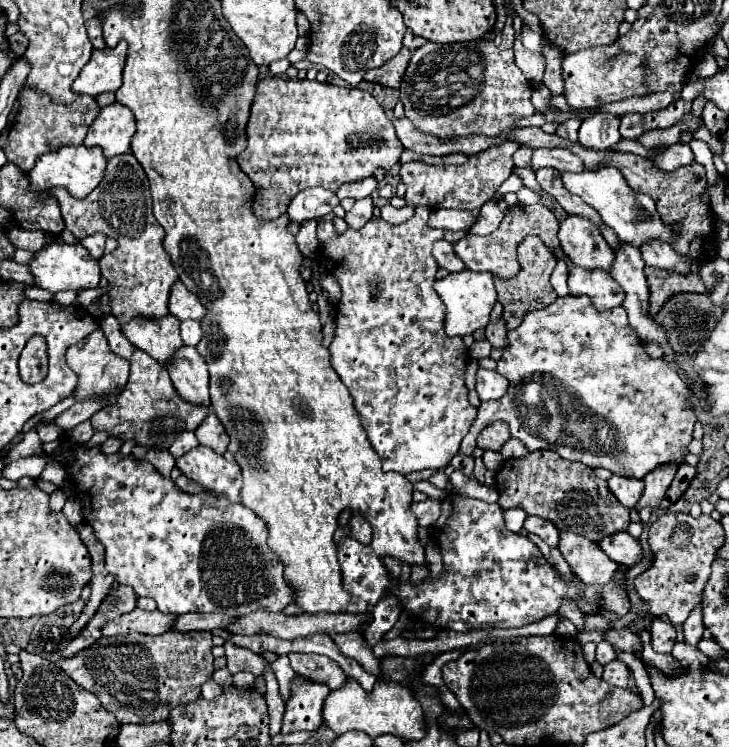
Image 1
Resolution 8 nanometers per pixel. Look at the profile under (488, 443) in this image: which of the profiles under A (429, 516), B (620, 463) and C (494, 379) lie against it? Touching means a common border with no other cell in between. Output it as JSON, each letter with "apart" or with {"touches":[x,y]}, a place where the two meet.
{"A":"apart","B":{"touches":[489,424]},"C":"apart"}

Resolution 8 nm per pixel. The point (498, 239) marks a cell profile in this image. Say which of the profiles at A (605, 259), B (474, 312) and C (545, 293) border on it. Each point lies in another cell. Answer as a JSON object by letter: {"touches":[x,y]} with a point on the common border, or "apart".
{"A":{"touches":[557,234]},"B":{"touches":[481,270]},"C":{"touches":[516,253]}}

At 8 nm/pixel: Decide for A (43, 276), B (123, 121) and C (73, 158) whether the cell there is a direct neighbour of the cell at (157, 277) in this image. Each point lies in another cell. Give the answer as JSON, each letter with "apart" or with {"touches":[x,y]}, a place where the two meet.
{"A":{"touches":[99,269]},"B":{"touches":[118,154]},"C":{"touches":[88,193]}}

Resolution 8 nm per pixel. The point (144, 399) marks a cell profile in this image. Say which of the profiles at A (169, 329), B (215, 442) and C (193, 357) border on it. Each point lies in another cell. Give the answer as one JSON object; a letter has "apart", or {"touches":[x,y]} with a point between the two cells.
{"A":{"touches":[150,356]},"B":{"touches":[202,421]},"C":{"touches":[178,393]}}

